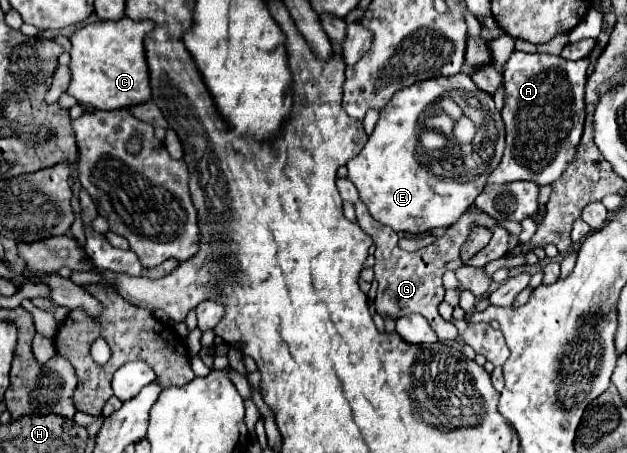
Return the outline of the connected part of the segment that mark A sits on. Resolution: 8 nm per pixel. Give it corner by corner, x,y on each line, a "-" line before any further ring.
513,50
507,64
505,64
505,104
503,104
503,122
507,128
507,146
505,154
501,158
501,164
493,170
487,184
505,184
515,180
533,180
535,184
543,186
553,182
553,178
559,178
567,166
573,162
577,146
581,142
583,134
583,122
585,122
585,100
583,100
583,88
587,82
587,66
589,60
565,60
563,56
553,54
529,54
521,50

